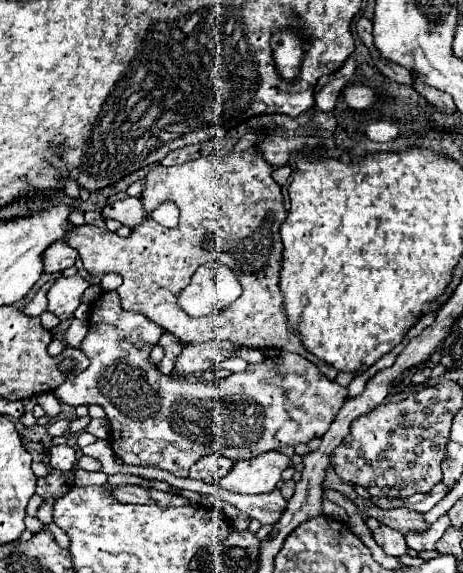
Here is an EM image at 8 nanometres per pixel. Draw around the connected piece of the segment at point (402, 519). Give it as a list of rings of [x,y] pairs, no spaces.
[[[368,506],[368,508],[362,508],[360,510],[364,518],[376,518],[380,524],[384,526],[390,526],[402,534],[408,534],[408,532],[426,532],[430,526],[426,524],[424,520],[424,514],[420,512],[414,512],[414,510],[408,510],[408,508],[394,508],[394,510],[382,510],[378,506]]]

